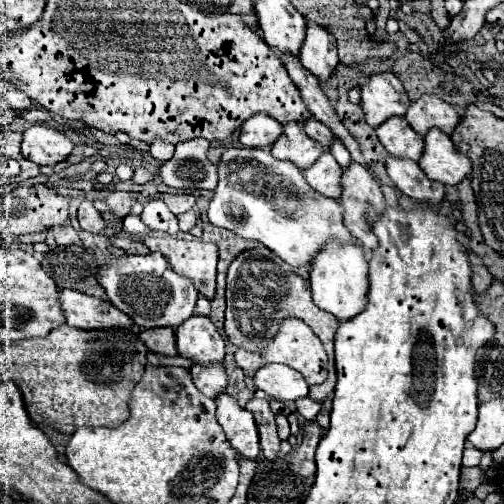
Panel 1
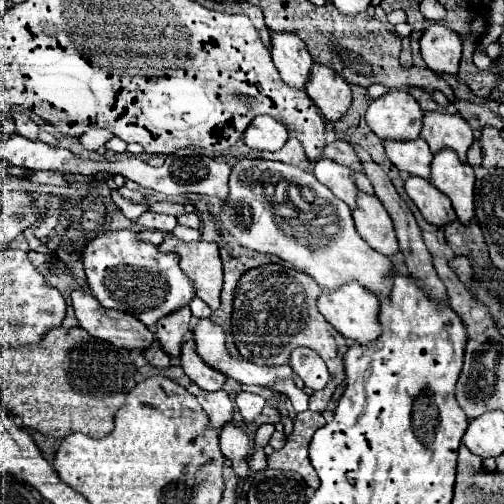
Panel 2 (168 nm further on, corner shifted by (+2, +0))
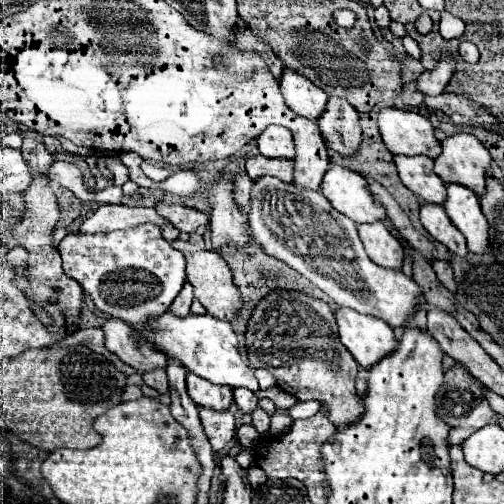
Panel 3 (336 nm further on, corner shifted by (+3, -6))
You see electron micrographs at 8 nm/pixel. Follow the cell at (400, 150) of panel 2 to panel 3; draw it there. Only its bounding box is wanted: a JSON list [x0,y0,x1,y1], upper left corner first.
[394,154,446,204]

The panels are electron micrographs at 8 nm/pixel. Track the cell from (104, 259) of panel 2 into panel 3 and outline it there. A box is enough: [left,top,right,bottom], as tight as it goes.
[58,224,186,326]

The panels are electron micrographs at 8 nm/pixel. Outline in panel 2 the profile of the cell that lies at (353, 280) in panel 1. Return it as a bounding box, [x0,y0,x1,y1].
[319,284,381,346]

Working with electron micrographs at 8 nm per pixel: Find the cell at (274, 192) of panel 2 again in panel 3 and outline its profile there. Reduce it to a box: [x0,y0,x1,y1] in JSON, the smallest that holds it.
[248,176,422,328]

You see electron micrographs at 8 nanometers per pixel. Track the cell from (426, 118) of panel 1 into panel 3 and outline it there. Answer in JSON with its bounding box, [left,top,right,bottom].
[434,134,490,194]

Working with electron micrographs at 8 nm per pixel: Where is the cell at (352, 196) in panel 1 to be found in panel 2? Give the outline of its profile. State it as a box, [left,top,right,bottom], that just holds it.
[353,192,399,256]

